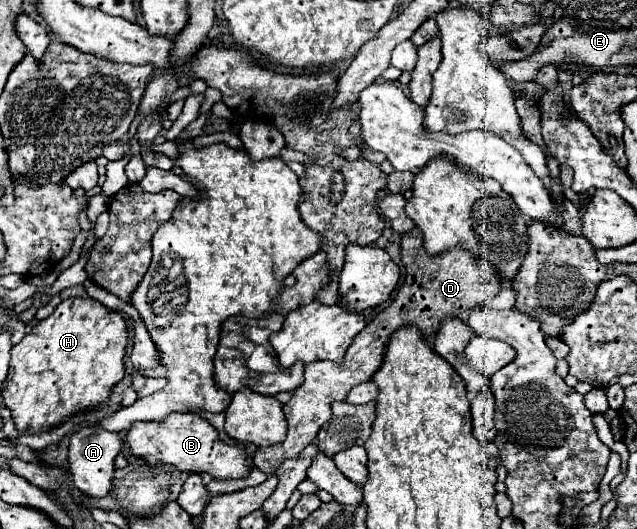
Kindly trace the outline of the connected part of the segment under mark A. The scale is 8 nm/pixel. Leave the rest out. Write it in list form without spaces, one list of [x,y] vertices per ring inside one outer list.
[[[84,427],[70,437],[68,447],[68,471],[72,475],[72,485],[78,487],[88,497],[104,497],[112,489],[114,479],[114,459],[122,451],[122,437],[110,433],[102,427]]]

